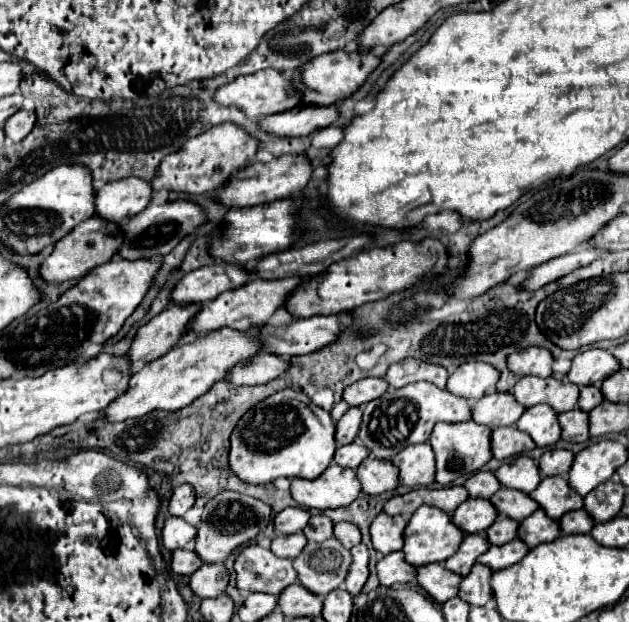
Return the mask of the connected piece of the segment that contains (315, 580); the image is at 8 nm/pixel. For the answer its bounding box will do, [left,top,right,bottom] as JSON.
[292,538,350,596]

